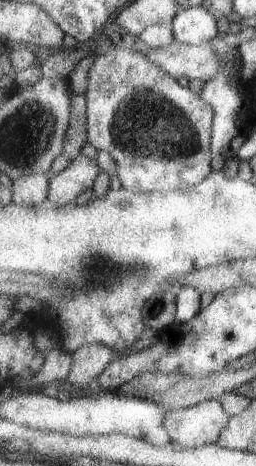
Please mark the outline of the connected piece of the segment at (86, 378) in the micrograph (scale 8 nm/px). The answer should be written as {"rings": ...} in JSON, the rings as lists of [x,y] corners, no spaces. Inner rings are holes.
{"rings":[[[91,342],[91,344],[81,346],[74,353],[73,370],[66,379],[75,386],[94,385],[97,376],[119,357],[117,350],[101,342],[95,342],[95,344]]]}

